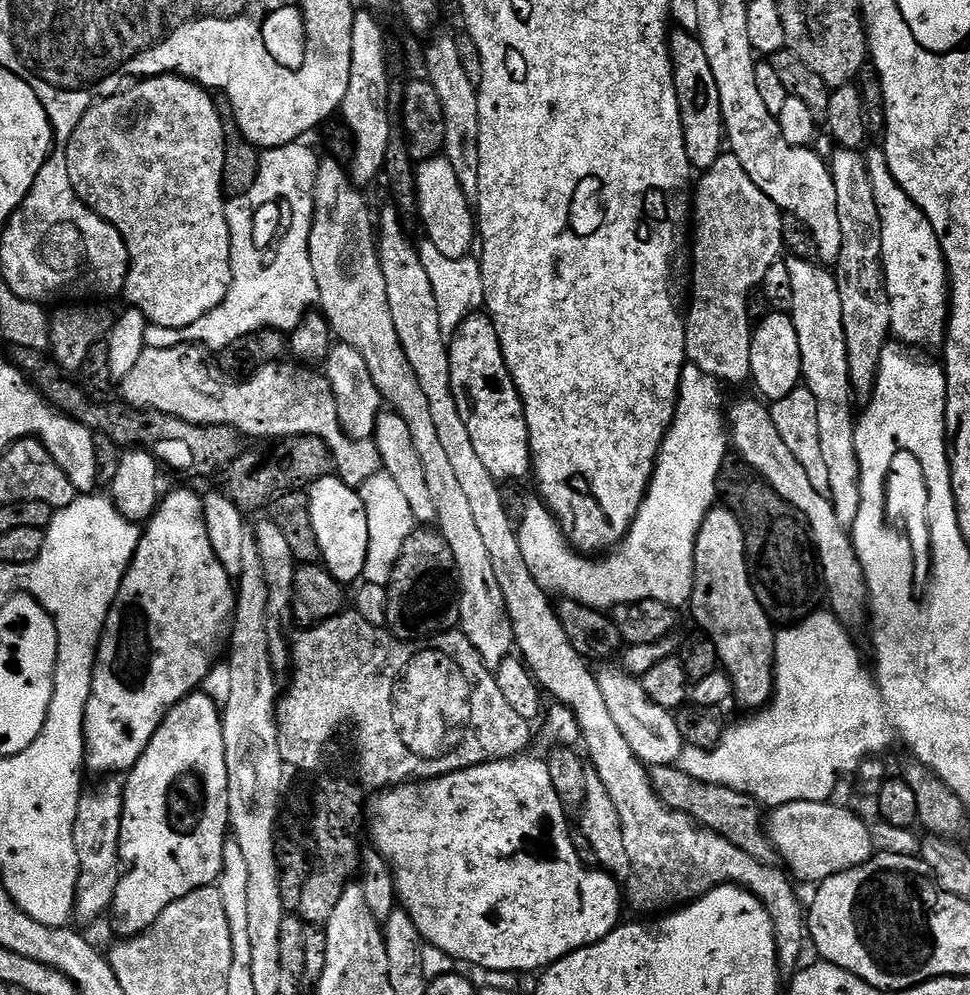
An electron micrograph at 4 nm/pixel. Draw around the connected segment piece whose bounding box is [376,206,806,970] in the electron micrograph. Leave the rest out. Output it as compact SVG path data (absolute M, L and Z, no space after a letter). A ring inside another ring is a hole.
M392 206L381 216L379 213L376 242L376 254L386 278L386 298L390 298L390 314L394 317L394 330L398 330L398 342L418 378L418 386L422 386L422 394L426 394L430 402L434 431L442 442L462 491L466 493L474 514L474 526L478 526L486 551L490 554L494 578L498 578L498 586L502 586L502 598L516 635L515 651L522 657L539 687L547 695L549 692L555 703L566 704L574 710L582 748L586 756L588 751L590 764L592 759L595 779L606 786L606 794L610 794L610 802L614 802L614 810L618 810L626 855L630 858L627 903L629 900L640 912L664 914L677 906L691 904L719 884L738 884L753 892L766 906L774 922L776 953L781 969L795 969L801 963L804 944L806 948L806 908L800 905L792 889L793 881L783 871L780 873L775 863L763 864L758 862L758 858L750 858L746 850L738 850L738 846L663 804L660 795L652 788L649 769L641 764L634 750L630 750L630 742L626 742L622 730L618 730L614 718L610 718L606 698L602 698L602 690L596 681L597 675L588 670L589 661L580 656L574 646L570 646L570 638L566 638L566 630L562 630L562 622L556 617L553 601L548 601L551 600L549 593L540 588L534 574L530 574L530 566L526 566L526 558L522 558L522 546L516 537L517 525L504 509L501 485L478 458L474 442L470 442L468 424L462 414L458 414L458 402L450 382L448 344L442 334L442 326L438 326L434 286L430 286L417 245L408 241L400 219L401 213Z

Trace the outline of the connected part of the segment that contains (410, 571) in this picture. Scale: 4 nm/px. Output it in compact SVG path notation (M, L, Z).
M420 526L412 531L410 538L406 538L406 542L402 546L402 554L392 568L392 576L386 587L388 589L388 623L386 627L393 636L398 636L405 642L417 642L429 636L438 636L442 632L451 632L459 625L460 589L456 563L450 546L440 537L439 531L428 526Z

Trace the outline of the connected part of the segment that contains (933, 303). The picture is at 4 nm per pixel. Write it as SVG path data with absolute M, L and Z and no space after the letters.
M883 147L870 148L867 149L866 159L870 186L874 186L874 202L878 202L878 218L882 222L882 258L890 294L892 336L900 339L901 345L909 344L904 345L909 349L939 349L946 335L950 285L938 234L934 234L934 226L926 214L922 214L902 186L898 186L894 174L890 174Z

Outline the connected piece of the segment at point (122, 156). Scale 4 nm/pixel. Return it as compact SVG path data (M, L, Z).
M149 76L137 84L140 85L133 92L124 92L121 96L109 94L88 107L78 126L74 126L74 134L70 134L68 143L63 145L66 170L70 174L70 186L74 194L78 194L78 198L87 208L94 210L94 214L110 222L110 226L114 226L114 230L118 230L122 238L128 261L128 277L124 283L123 299L128 299L127 303L137 308L148 319L149 325L166 328L188 327L218 307L231 290L230 229L224 213L226 193L223 189L226 124L220 118L217 101L212 101L213 93L190 80L185 80L182 76Z

